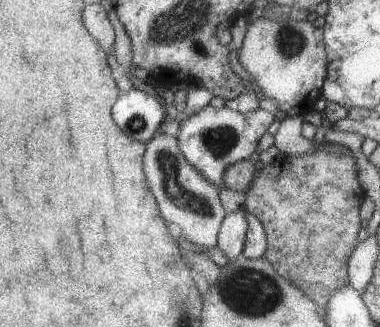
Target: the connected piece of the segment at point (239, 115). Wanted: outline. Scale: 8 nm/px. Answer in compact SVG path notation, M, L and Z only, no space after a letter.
M207 107L191 115L191 118L187 120L183 121L181 117L179 118L181 132L179 132L178 140L187 161L191 162L197 170L201 170L201 174L209 182L213 182L215 186L222 189L227 168L242 160L254 159L259 140L265 136L271 122L275 119L280 119L276 112L270 113L261 109L252 112L237 112L226 107L219 110Z

